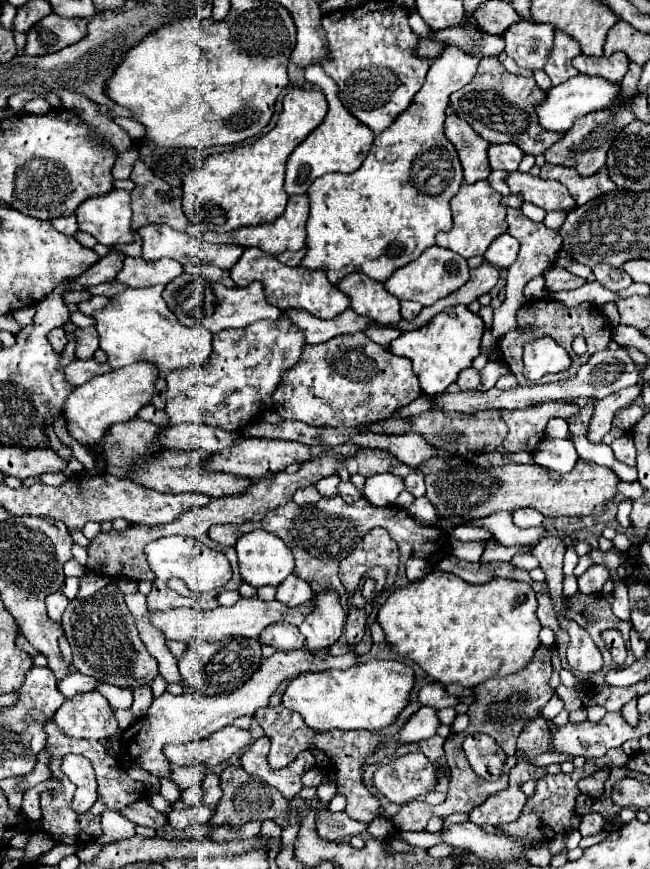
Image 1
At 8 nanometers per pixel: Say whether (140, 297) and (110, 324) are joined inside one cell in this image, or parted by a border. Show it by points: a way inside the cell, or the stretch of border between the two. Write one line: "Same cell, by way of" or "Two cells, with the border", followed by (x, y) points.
Same cell, by way of (130, 318)

